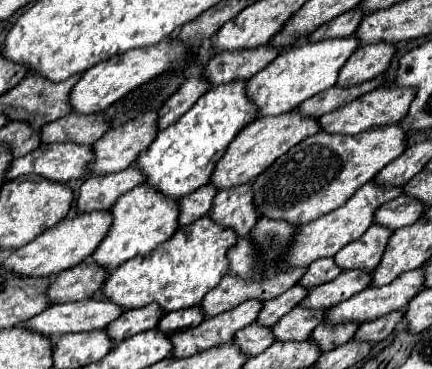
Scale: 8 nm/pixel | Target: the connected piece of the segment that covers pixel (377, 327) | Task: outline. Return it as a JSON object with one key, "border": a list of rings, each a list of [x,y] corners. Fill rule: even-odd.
{"border":[[[391,312],[387,316],[381,316],[379,320],[373,320],[371,324],[361,324],[353,336],[355,342],[369,342],[369,344],[377,344],[381,340],[385,340],[395,326],[401,322],[403,312]]]}

